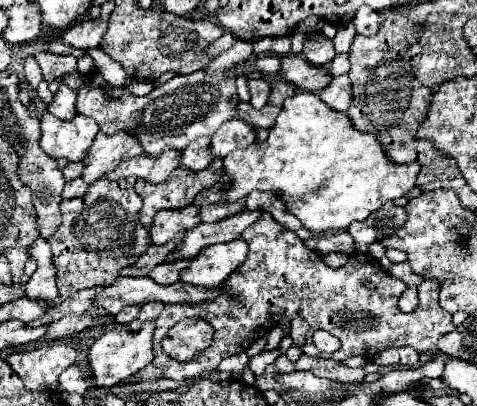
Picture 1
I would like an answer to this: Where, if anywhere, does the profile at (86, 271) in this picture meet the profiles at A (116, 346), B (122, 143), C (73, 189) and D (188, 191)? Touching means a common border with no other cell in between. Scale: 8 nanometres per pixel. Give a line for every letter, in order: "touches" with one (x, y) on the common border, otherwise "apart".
A: apart
B: touches (95, 181)
C: touches (79, 195)
D: touches (141, 206)

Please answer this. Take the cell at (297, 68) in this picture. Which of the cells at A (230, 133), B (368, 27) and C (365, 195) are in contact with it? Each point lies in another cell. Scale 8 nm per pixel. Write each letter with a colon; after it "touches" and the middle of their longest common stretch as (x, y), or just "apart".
A: apart
B: apart
C: touches (308, 91)

